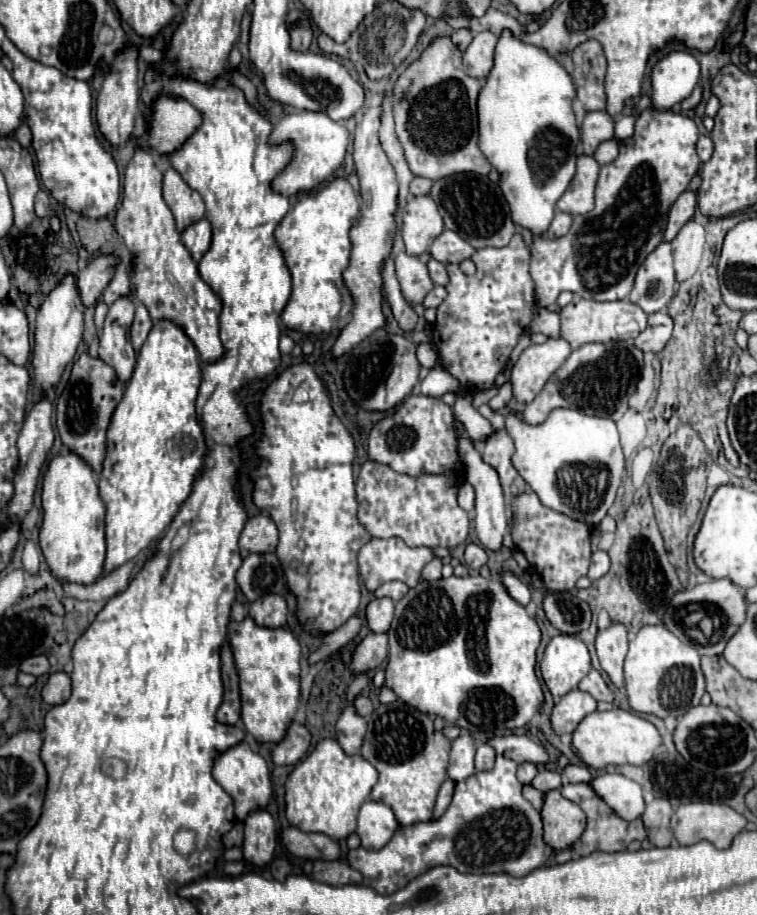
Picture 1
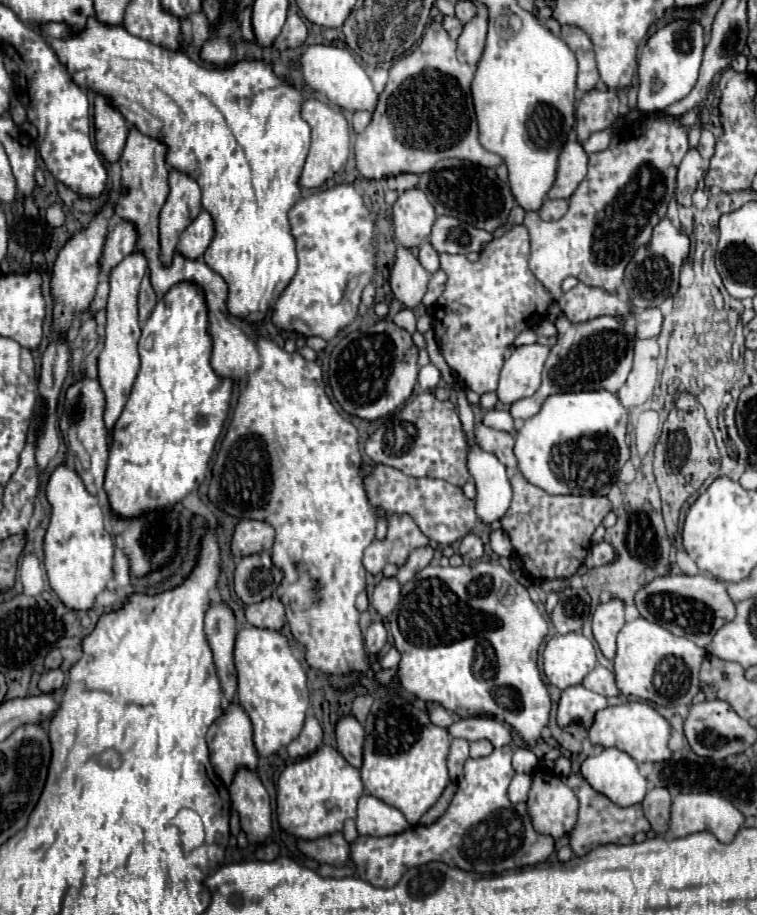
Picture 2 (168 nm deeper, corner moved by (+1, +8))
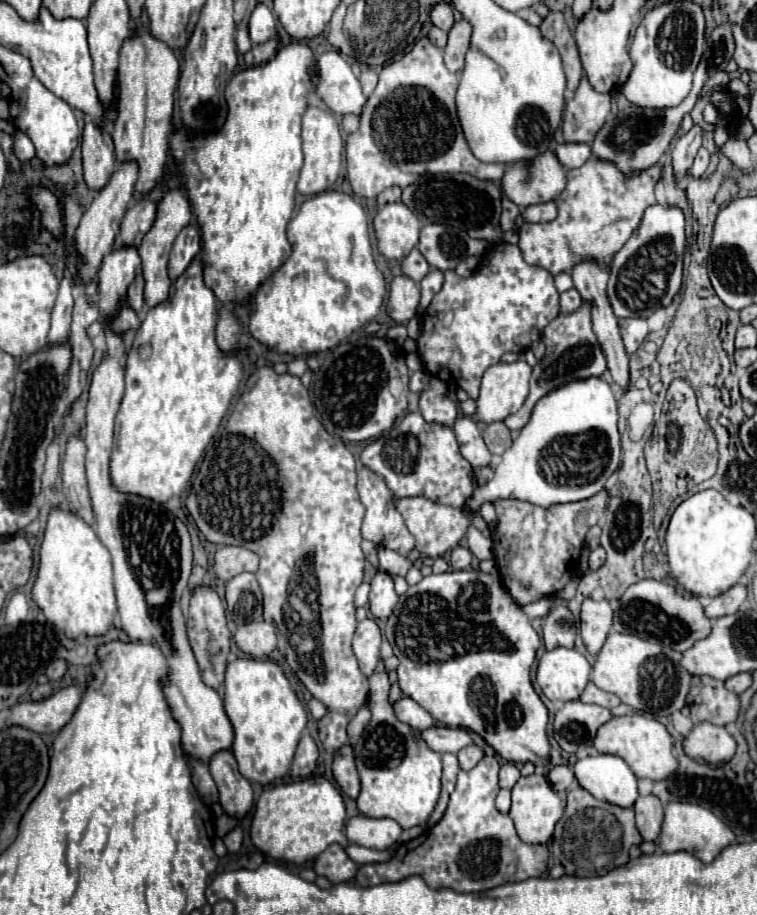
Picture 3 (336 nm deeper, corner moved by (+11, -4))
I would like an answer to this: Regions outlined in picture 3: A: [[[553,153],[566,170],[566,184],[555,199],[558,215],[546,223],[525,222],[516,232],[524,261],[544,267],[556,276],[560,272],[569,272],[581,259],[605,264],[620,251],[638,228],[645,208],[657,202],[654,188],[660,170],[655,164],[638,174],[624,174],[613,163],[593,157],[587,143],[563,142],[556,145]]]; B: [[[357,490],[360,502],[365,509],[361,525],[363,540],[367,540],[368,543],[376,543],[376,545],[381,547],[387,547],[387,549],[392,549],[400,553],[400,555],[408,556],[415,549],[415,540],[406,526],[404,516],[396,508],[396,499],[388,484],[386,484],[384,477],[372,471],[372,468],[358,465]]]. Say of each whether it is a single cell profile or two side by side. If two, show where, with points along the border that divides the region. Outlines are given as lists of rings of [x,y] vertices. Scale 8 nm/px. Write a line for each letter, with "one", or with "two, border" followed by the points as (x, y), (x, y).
A: two, border (592, 156), (582, 165), (566, 170)
B: one

